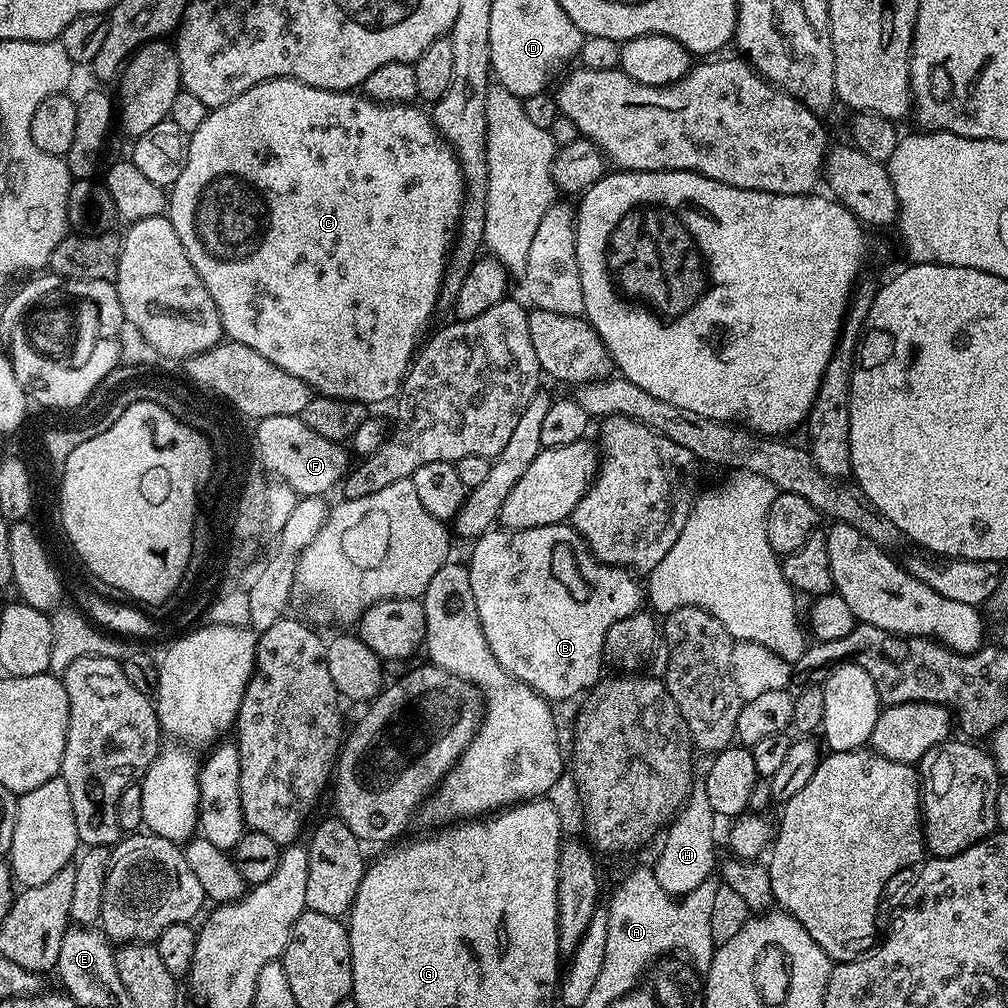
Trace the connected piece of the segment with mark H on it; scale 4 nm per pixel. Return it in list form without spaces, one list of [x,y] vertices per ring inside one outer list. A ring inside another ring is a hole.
[[[706,790],[691,791],[687,802],[665,831],[662,848],[656,862],[652,864],[653,872],[662,890],[675,896],[683,896],[693,892],[713,875],[718,862],[714,844],[714,822],[716,815],[710,802],[707,801]]]

